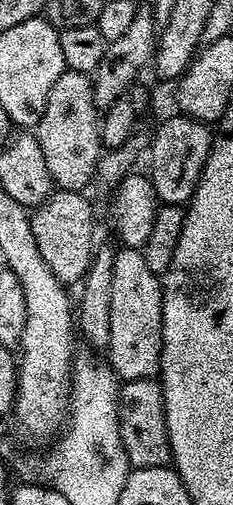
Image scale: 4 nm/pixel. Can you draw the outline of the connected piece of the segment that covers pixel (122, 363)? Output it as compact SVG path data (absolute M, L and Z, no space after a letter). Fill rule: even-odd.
M118 248L114 254L115 275L111 279L111 335L107 364L122 382L156 378L161 372L163 343L163 281L147 267L140 249Z

